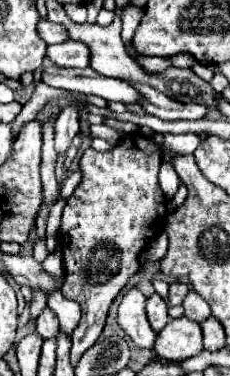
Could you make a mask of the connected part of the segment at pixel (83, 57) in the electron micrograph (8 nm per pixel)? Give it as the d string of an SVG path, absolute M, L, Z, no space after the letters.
M64 41L48 45L48 57L58 67L90 67L90 51L80 41Z

